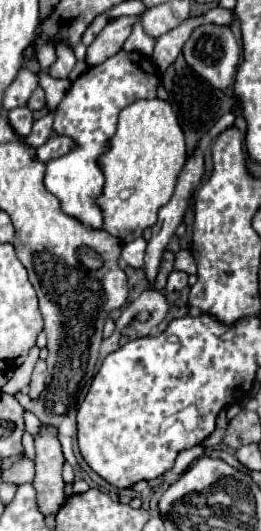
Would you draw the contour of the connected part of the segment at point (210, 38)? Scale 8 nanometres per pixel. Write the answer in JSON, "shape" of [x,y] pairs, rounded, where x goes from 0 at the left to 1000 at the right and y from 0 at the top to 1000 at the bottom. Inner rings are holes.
{"shape":[[[820,43],[766,47],[759,55],[736,58],[728,73],[705,81],[697,104],[705,104],[713,122],[743,137],[774,141],[774,149],[789,149],[812,164],[866,168],[866,164],[881,164],[897,156],[897,141],[904,141],[912,111],[920,111],[920,89],[912,89],[912,77],[904,77],[881,51],[820,47]]]}

